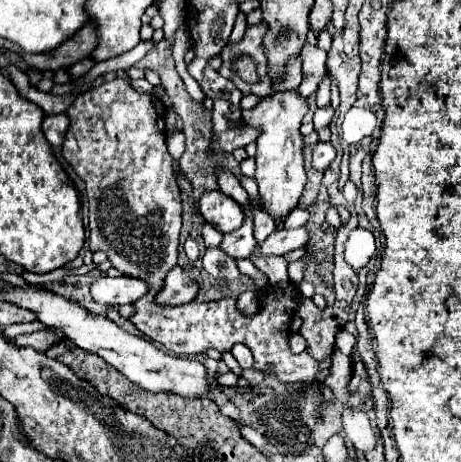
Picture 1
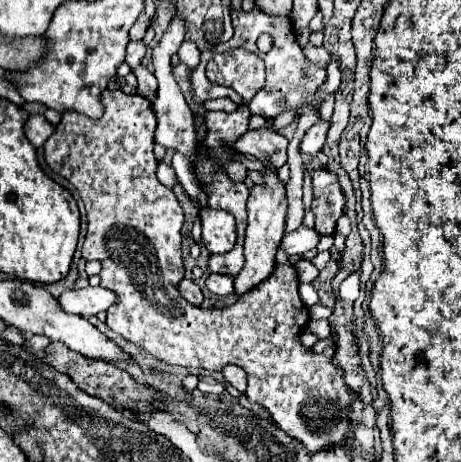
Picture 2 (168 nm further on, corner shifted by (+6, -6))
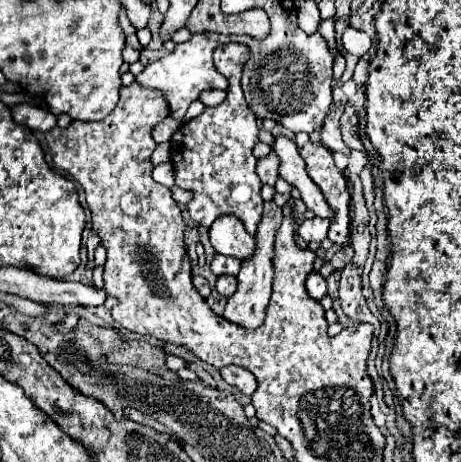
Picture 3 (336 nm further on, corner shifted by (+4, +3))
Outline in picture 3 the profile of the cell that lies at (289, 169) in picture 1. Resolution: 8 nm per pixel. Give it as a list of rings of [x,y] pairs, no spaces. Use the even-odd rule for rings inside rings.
[[[274,201],[264,203],[264,215],[262,215],[262,221],[256,231],[256,253],[254,253],[254,257],[246,259],[242,263],[242,269],[236,277],[238,291],[228,299],[228,303],[224,307],[222,317],[244,329],[256,329],[256,327],[260,327],[260,323],[264,323],[264,315],[266,315],[266,307],[268,307],[270,291],[272,291],[272,277],[274,277],[274,265],[272,265],[274,233],[280,227],[280,223],[282,223],[282,209]]]

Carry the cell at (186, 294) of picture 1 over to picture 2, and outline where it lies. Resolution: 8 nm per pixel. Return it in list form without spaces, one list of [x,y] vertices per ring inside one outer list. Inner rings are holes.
[[[184,278],[184,280],[178,284],[178,292],[180,292],[180,296],[182,296],[184,300],[188,300],[190,304],[194,304],[194,306],[200,306],[200,304],[202,304],[202,292],[200,292],[200,288],[194,284],[194,280]]]

